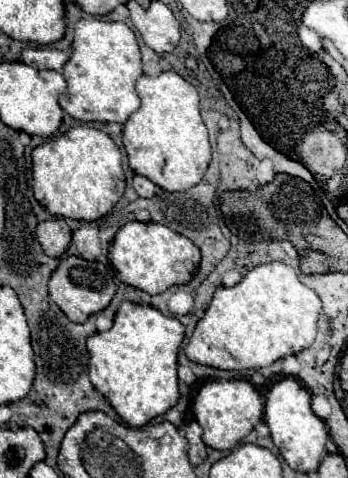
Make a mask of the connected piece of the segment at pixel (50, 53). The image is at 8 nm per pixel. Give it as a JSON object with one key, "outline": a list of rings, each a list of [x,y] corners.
{"outline":[[[23,49],[23,63],[35,67],[35,69],[53,69],[61,71],[63,65],[67,63],[67,53],[59,49]]]}

